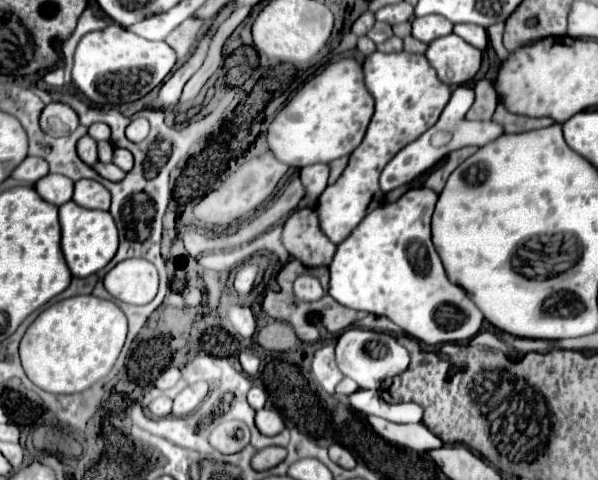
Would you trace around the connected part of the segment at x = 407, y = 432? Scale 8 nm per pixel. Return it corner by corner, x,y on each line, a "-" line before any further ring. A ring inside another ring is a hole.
367,416
367,420
379,436
383,436
389,442
411,448
415,452
429,452
433,448
443,446
443,442
427,426
423,426
423,422
393,424
393,422
387,422
383,418
375,418
375,416

